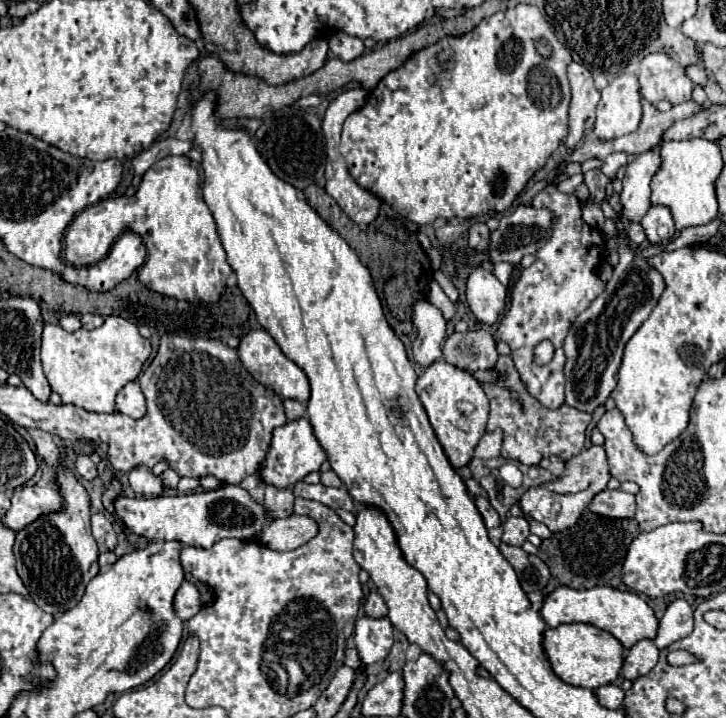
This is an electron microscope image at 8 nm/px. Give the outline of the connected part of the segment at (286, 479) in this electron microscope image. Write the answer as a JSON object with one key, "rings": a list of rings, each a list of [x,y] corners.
{"rings":[[[301,417],[301,419],[289,421],[285,425],[273,429],[271,445],[269,445],[267,455],[257,473],[265,485],[275,485],[279,489],[287,489],[287,487],[293,487],[297,481],[301,481],[305,475],[309,475],[311,471],[319,471],[319,467],[325,459],[327,459],[327,455],[325,455],[323,447],[319,445],[319,441],[315,439],[309,419]]]}

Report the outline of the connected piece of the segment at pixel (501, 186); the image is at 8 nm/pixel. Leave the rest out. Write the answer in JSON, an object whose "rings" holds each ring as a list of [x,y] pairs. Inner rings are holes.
{"rings":[[[517,5],[513,9],[499,11],[491,17],[487,17],[487,19],[483,19],[473,31],[465,33],[463,37],[443,37],[435,45],[431,45],[427,49],[421,49],[419,53],[409,57],[409,61],[405,61],[399,69],[385,75],[379,81],[379,85],[369,93],[367,103],[347,117],[347,121],[343,125],[339,151],[341,151],[343,159],[347,161],[351,177],[363,189],[371,191],[381,201],[391,205],[395,213],[399,213],[401,217],[405,217],[405,219],[409,219],[417,225],[433,223],[439,217],[443,217],[443,219],[451,219],[451,217],[471,219],[471,217],[481,217],[481,215],[487,215],[487,213],[503,213],[513,205],[513,201],[525,189],[529,179],[533,179],[533,175],[545,165],[549,155],[567,137],[567,127],[569,127],[567,125],[567,109],[569,109],[569,101],[571,101],[571,91],[569,91],[569,81],[567,81],[569,61],[571,61],[569,51],[565,49],[565,45],[559,43],[557,35],[553,33],[553,29],[549,27],[549,23],[543,19],[543,15],[539,13],[539,9],[535,5]],[[541,37],[549,39],[549,43],[553,47],[553,57],[551,59],[543,59],[535,49],[535,39],[541,39]],[[443,49],[453,51],[453,57],[451,57],[453,65],[449,69],[443,69],[439,65],[439,59],[437,59],[437,55]]]}

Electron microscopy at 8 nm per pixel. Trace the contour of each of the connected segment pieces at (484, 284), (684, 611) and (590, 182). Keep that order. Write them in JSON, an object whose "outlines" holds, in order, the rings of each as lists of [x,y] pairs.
{"outlines":[[[[481,265],[467,279],[467,303],[479,323],[495,325],[505,311],[507,287],[499,283],[489,267]]],[[[677,599],[667,607],[663,619],[659,621],[655,645],[657,649],[665,649],[683,637],[689,637],[691,631],[693,631],[693,607],[687,601]]],[[[591,169],[583,173],[584,183],[589,189],[589,199],[583,201],[581,205],[589,205],[589,203],[603,203],[605,199],[605,187],[609,183],[609,177],[601,171],[601,169]]]]}

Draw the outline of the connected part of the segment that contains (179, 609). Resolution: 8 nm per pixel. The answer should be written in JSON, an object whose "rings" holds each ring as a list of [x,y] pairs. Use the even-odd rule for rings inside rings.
{"rings":[[[183,581],[183,585],[177,589],[175,599],[173,599],[173,609],[175,613],[183,619],[189,621],[199,609],[201,609],[201,601],[199,601],[199,591],[193,583]]]}

